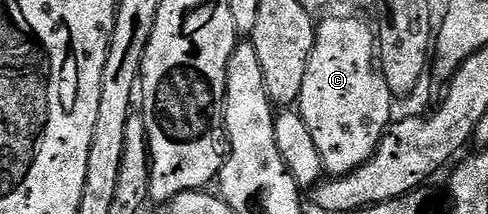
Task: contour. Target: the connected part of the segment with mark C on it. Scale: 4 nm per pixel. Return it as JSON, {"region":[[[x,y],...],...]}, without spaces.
{"region":[[[328,17],[317,24],[314,51],[310,51],[310,63],[306,63],[306,79],[302,79],[298,112],[310,130],[314,147],[318,147],[318,155],[322,155],[325,174],[332,177],[345,177],[371,159],[372,152],[394,120],[394,94],[374,64],[377,45],[373,26],[371,29],[360,17]]]}

